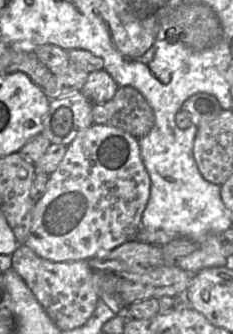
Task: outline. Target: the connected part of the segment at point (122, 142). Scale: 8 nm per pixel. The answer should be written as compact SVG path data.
M93 124L68 145L46 190L36 202L30 232L24 245L52 262L87 261L136 237L150 196L150 177L143 164L138 139L120 128Z

